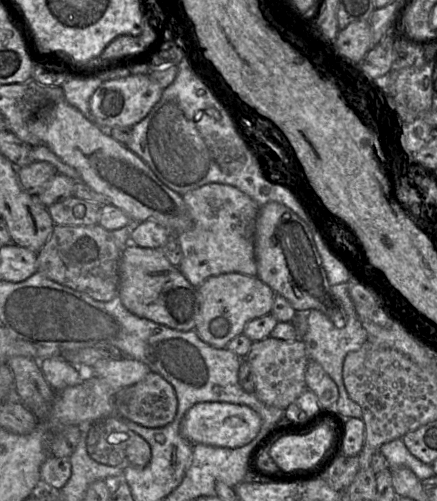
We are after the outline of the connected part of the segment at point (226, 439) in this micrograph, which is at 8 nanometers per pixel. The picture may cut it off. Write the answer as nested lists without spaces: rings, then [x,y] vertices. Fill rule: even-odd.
[[[200,402],[194,404],[185,413],[180,424],[180,434],[192,444],[237,448],[251,442],[258,434],[260,427],[261,418],[248,406],[222,402]]]

